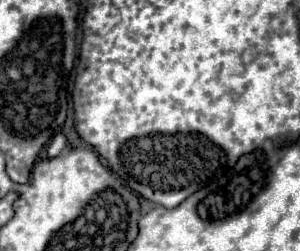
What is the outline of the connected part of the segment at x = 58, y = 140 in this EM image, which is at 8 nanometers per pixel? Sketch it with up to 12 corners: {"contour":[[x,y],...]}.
{"contour":[[60,132],[51,139],[47,158],[58,156],[66,147],[66,137]]}

